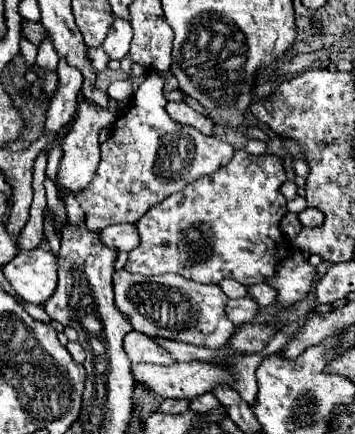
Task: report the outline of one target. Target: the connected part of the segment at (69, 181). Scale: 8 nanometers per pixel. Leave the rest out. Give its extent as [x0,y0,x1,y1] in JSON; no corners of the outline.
[58,99,116,193]

